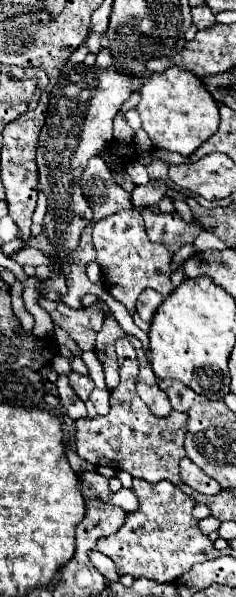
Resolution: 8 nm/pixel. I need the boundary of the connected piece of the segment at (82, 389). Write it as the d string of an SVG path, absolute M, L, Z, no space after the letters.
M76 372L70 374L70 382L72 382L74 392L76 392L84 402L90 398L90 392L96 388L90 376L80 376L80 374L76 374Z

